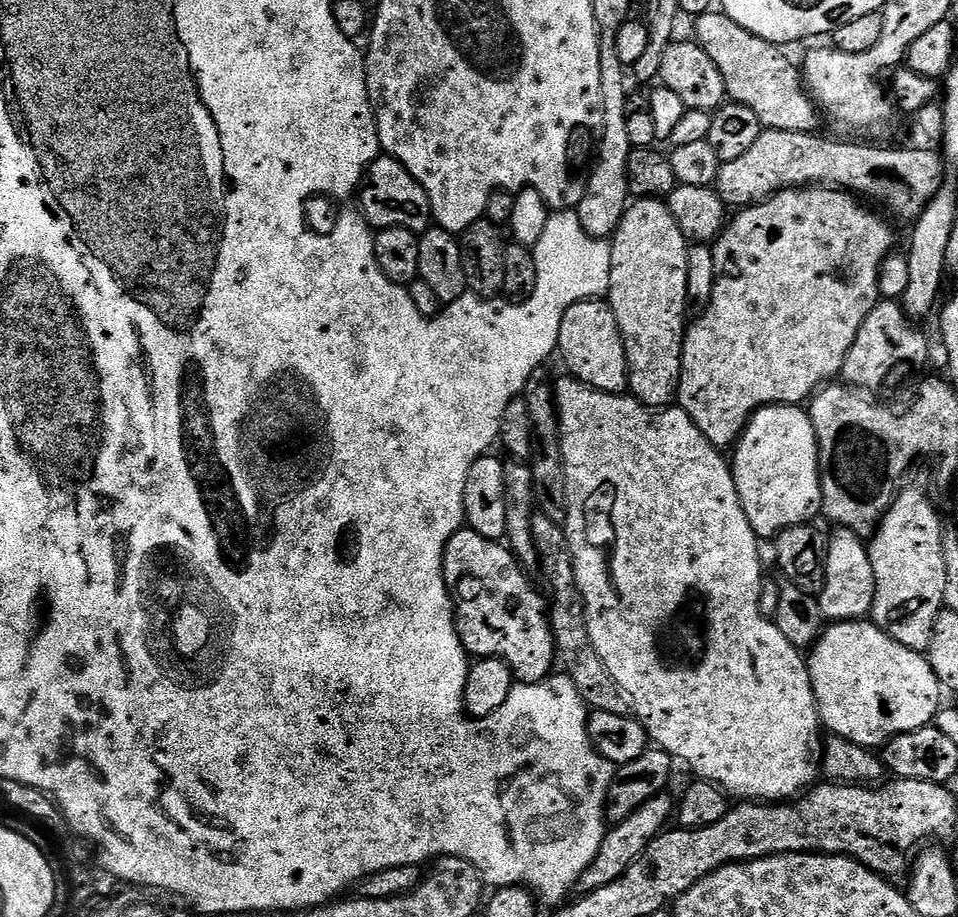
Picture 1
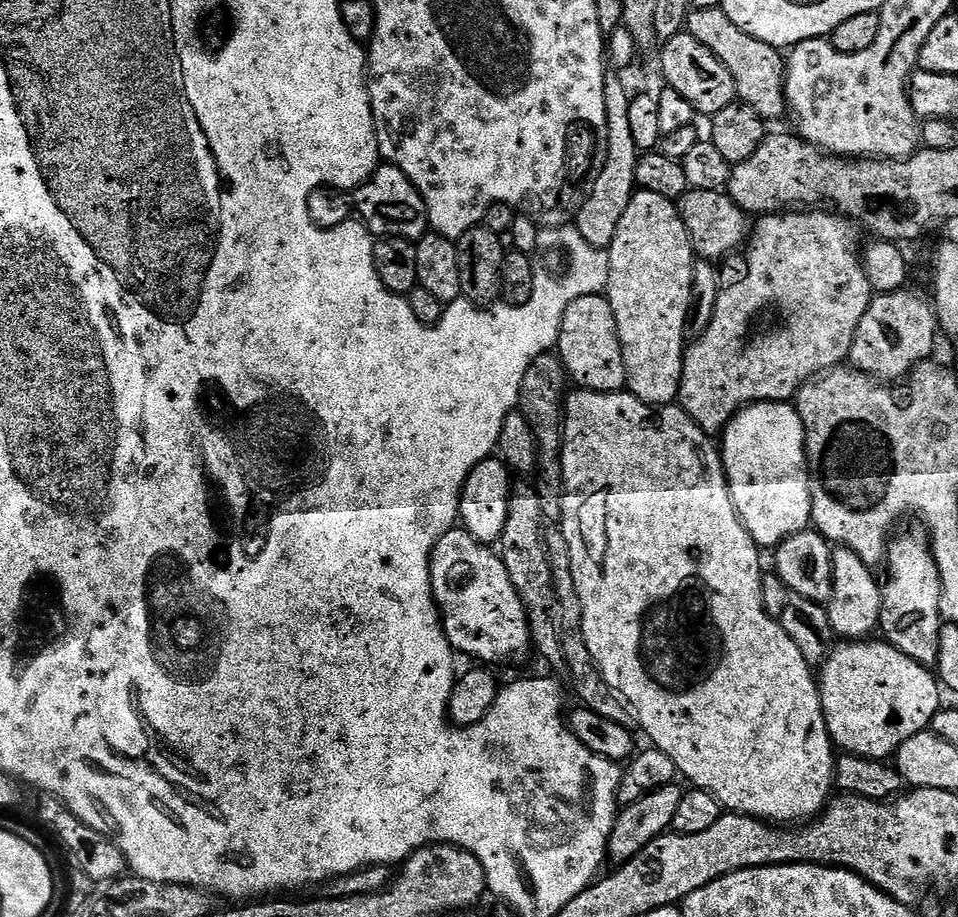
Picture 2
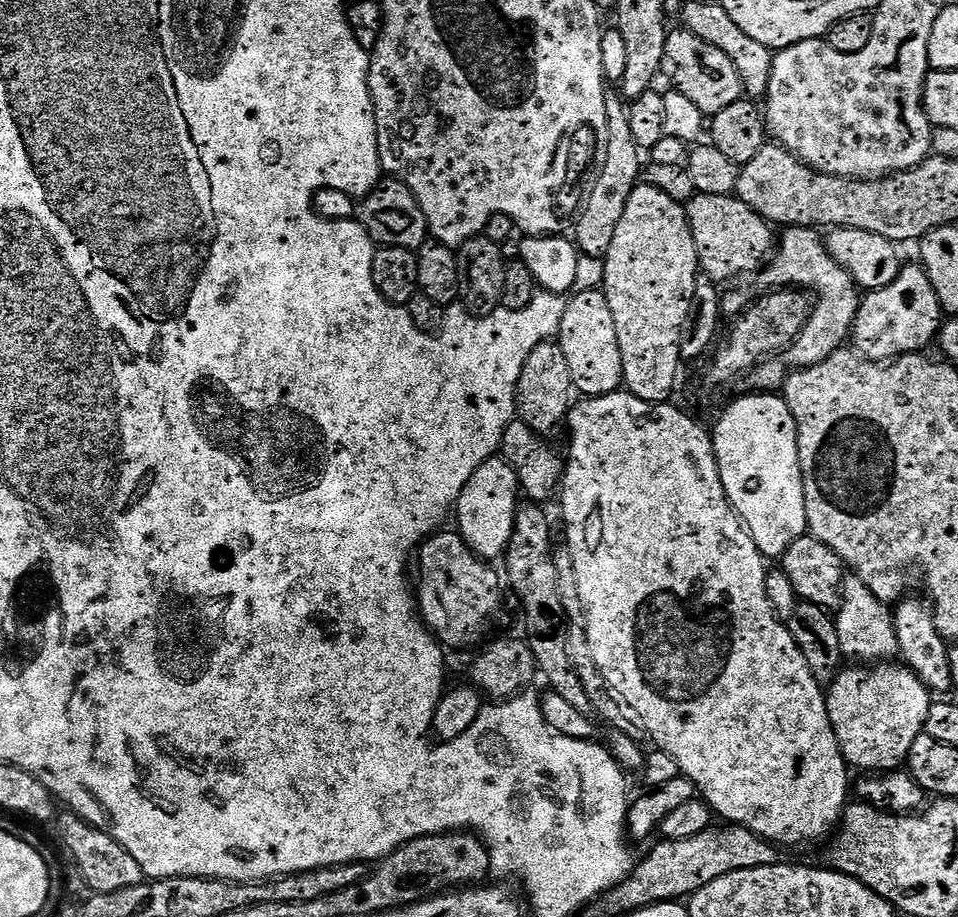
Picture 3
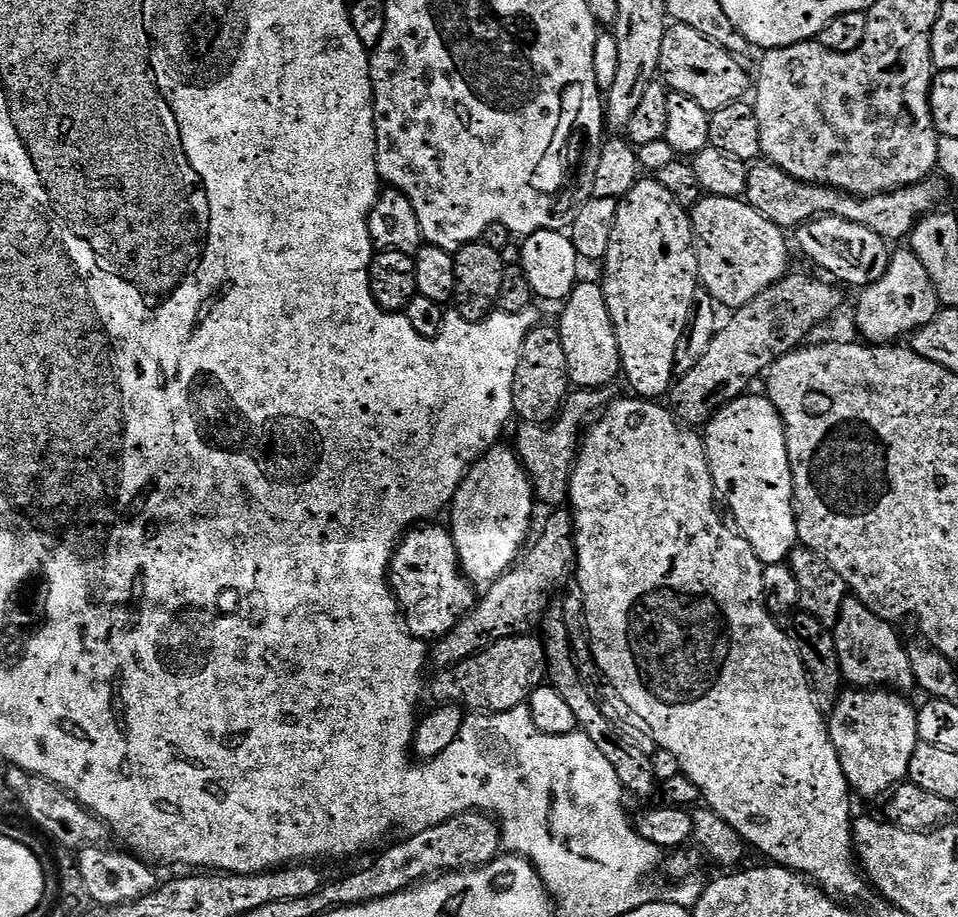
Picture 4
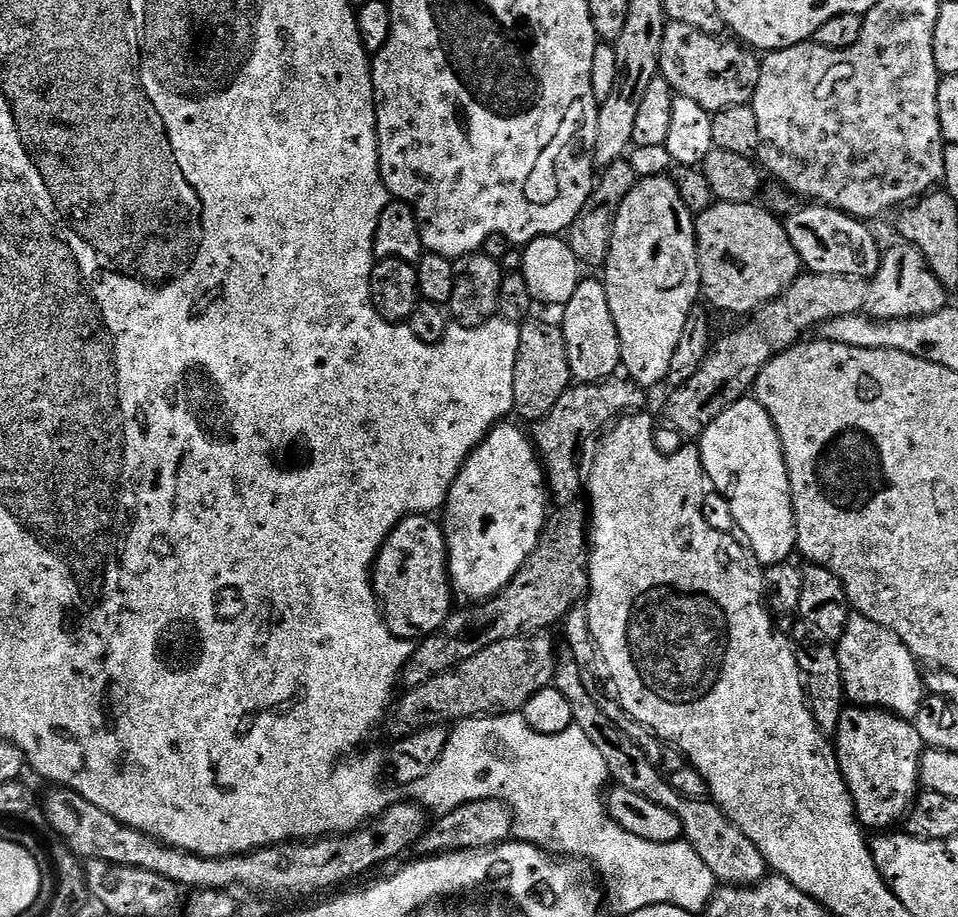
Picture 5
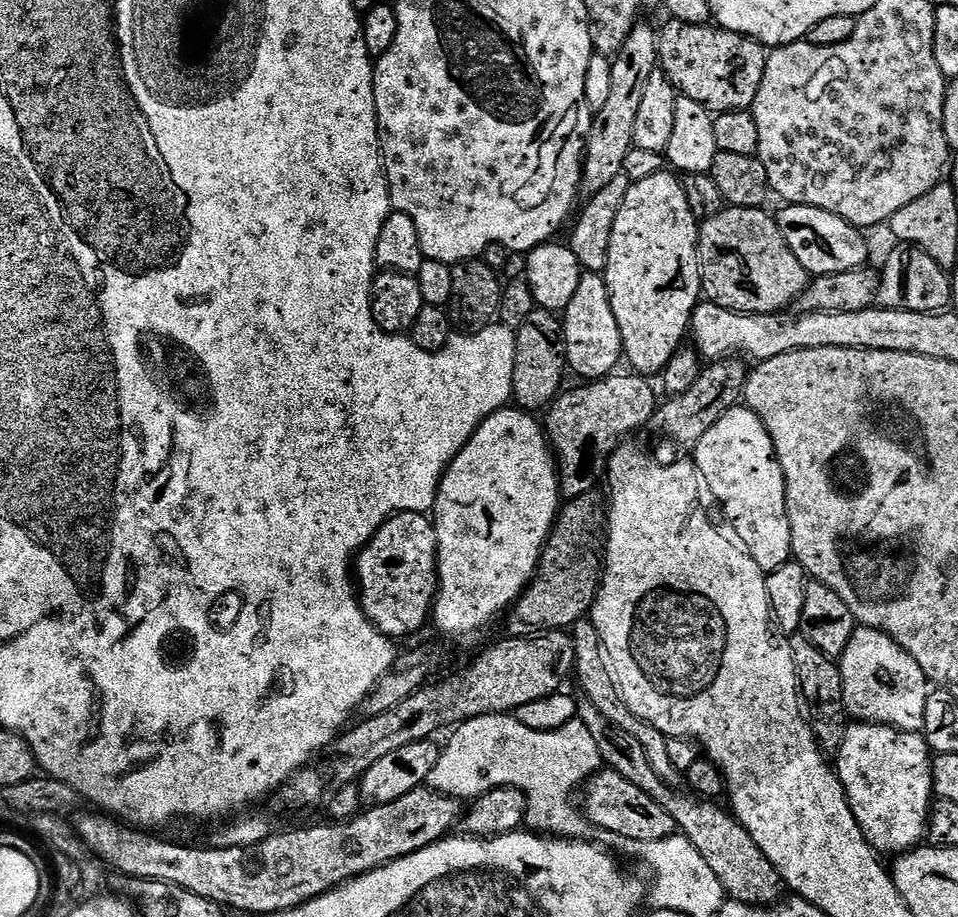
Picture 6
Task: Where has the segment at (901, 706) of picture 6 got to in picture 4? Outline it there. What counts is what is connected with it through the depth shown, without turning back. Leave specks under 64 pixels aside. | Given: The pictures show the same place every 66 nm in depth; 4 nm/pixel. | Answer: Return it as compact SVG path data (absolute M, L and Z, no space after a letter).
M850 598L842 606L840 619L834 625L836 645L838 646L838 662L842 662L842 674L849 685L856 688L879 688L891 686L896 690L908 690L916 683L905 641L900 641L900 636L895 632L893 621L884 620L874 610L870 610L863 602Z

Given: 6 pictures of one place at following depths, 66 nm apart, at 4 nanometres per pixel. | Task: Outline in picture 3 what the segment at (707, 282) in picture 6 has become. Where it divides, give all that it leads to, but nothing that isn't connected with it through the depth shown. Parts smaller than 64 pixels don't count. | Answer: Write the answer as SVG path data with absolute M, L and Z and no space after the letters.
M697 194L688 201L686 211L694 238L694 250L700 260L699 271L711 280L723 282L735 276L744 276L756 267L759 269L773 255L773 225L750 210L746 202L737 200L735 195Z

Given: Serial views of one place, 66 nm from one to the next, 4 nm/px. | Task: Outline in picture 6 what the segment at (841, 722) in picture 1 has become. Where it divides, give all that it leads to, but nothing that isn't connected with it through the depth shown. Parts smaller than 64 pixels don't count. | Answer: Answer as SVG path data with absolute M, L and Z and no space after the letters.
M849 723L840 751L835 753L834 767L850 802L850 810L854 810L854 818L866 842L877 853L911 852L927 837L928 817L934 803L932 757L933 753L920 732L903 732L885 724Z

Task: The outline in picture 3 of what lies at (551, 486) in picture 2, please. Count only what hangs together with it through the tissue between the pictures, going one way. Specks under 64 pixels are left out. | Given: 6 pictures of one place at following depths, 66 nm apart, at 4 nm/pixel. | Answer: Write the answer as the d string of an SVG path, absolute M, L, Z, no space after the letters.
M545 342L530 350L530 358L526 358L526 366L522 366L522 374L518 378L516 388L516 416L526 426L534 430L534 434L545 438L553 438L565 427L568 413L572 411L574 389L570 378L570 366L566 366L566 354L562 354L559 343Z

